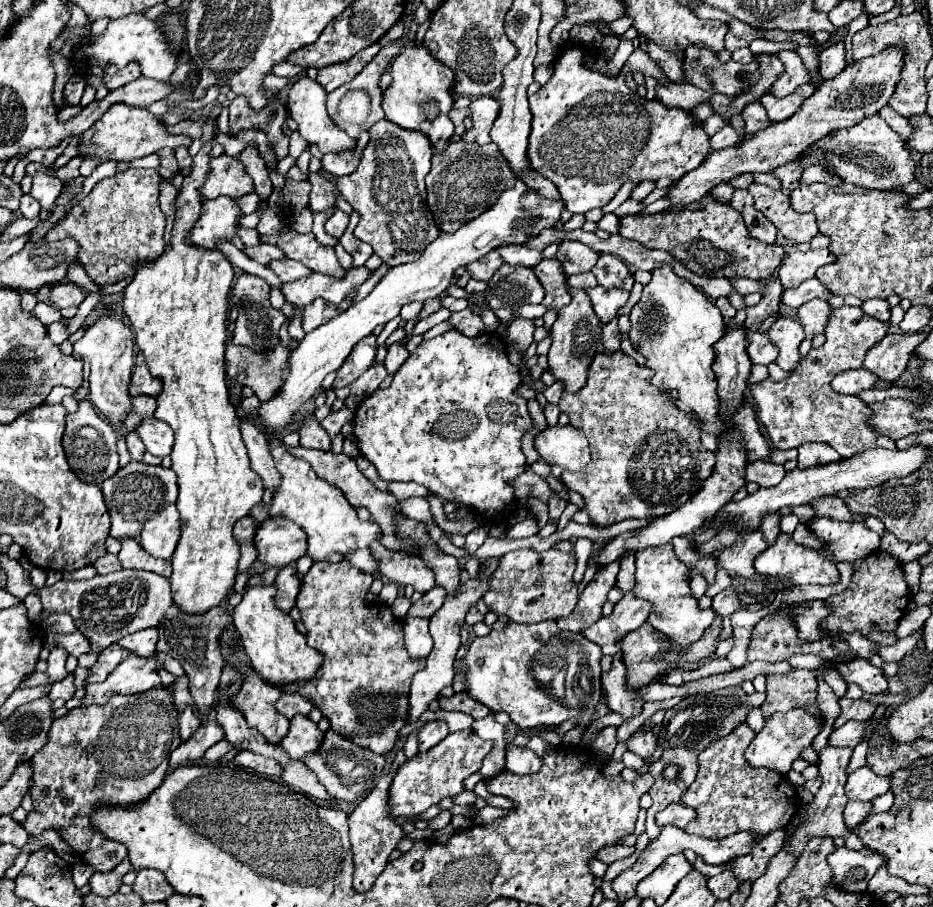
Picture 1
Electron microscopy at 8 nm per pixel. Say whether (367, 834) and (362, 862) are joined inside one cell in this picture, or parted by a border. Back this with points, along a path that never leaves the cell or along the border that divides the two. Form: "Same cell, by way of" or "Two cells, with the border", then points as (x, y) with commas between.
Same cell, by way of (356, 845)

